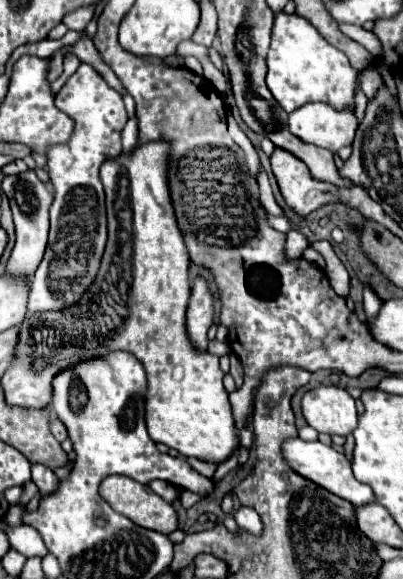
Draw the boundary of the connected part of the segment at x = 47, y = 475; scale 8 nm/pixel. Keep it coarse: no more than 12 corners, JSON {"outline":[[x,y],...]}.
{"outline":[[32,464],[32,482],[42,496],[56,490],[58,478],[50,468]]}

